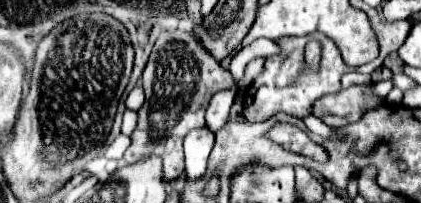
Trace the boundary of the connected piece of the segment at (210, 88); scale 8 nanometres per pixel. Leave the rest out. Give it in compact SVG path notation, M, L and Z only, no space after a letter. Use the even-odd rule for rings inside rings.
M191 31L163 33L153 47L149 63L141 77L145 89L145 103L137 111L139 123L131 133L131 145L125 151L125 163L145 161L149 155L157 155L163 161L165 181L173 181L183 175L183 139L191 127L205 127L205 109L209 99L223 89L231 89L233 77L225 71L191 35ZM173 107L185 107L177 125L173 127Z

